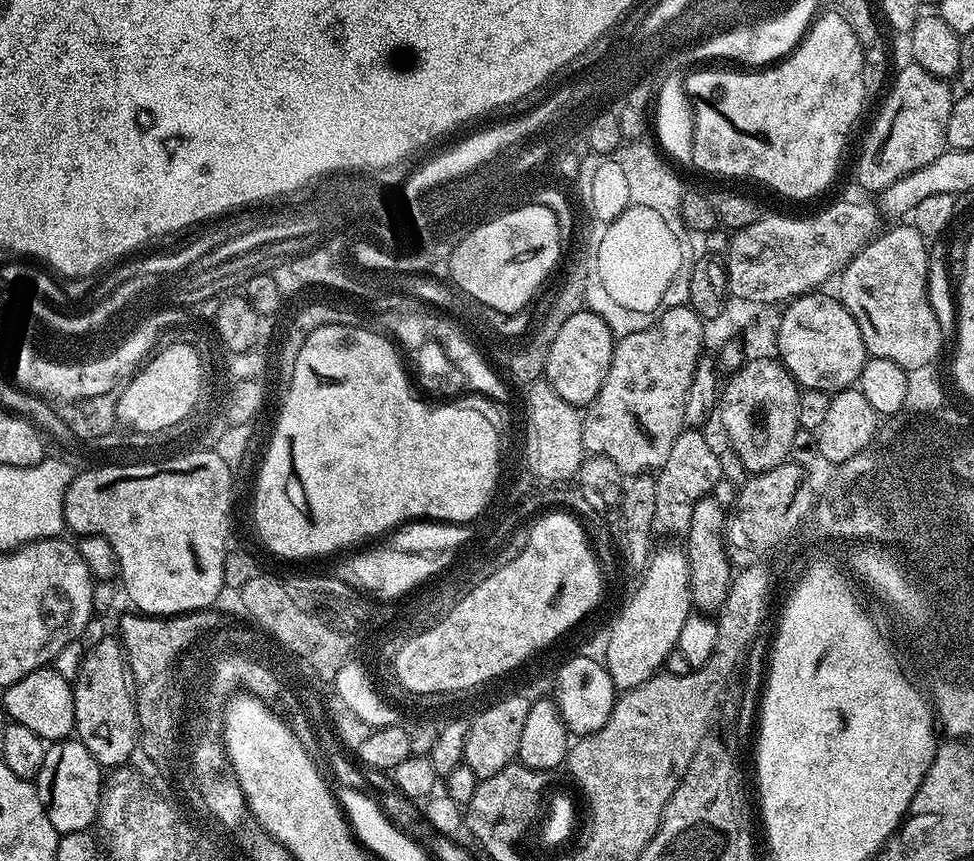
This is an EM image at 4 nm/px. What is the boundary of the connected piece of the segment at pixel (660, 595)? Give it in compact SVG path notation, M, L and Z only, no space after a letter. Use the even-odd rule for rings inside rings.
M657 547L651 554L632 603L624 616L620 617L612 635L611 648L608 650L612 668L610 678L617 690L625 693L642 686L642 682L665 667L668 655L676 651L678 634L693 611L687 551L683 547Z

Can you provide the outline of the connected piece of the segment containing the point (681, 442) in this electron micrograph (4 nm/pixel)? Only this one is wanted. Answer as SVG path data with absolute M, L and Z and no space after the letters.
M700 430L681 432L674 446L670 446L670 458L666 458L664 465L655 473L653 533L683 537L690 526L696 503L711 494L714 486L722 479L722 466L717 449L714 450L708 445L704 434Z

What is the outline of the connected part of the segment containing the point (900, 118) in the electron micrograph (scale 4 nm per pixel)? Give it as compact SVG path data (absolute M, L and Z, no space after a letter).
M915 62L909 63L909 68L904 68L896 76L864 145L860 148L860 161L856 164L856 180L868 192L879 194L886 186L898 182L898 178L906 178L914 170L922 166L930 166L934 158L938 158L948 148L946 138L946 122L950 122L950 110L954 99L954 92L948 89L949 85L922 70Z

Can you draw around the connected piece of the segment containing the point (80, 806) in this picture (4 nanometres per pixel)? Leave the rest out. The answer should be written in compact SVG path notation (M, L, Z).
M67 738L48 744L48 753L42 762L42 770L34 781L36 793L58 834L82 832L93 827L100 811L102 769L90 750L79 739Z

